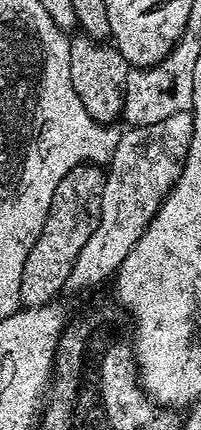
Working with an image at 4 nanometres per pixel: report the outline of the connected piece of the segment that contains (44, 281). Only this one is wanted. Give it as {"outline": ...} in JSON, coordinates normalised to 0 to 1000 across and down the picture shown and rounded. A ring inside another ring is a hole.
{"outline":[[[393,381],[328,405],[328,414],[308,414],[308,423],[289,423],[209,544],[189,544],[129,600],[129,619],[109,619],[104,709],[204,716],[219,707],[264,705],[299,677],[323,677],[348,628],[408,572],[428,572],[428,553],[468,544],[468,526],[488,526],[498,514],[522,407],[522,393],[493,381]]]}

